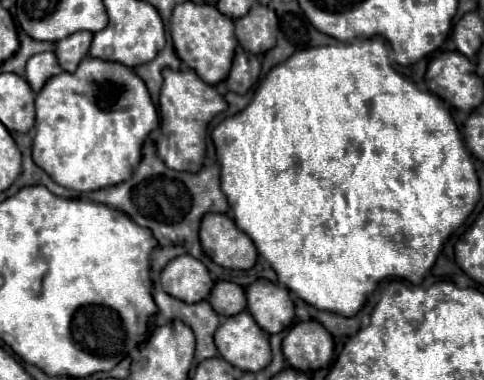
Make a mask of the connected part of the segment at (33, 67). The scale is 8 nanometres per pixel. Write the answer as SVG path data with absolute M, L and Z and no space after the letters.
M39 53L39 55L33 55L29 61L27 61L27 71L25 71L25 79L29 81L31 89L35 93L41 91L41 87L45 85L45 81L53 75L59 75L61 73L61 67L57 65L57 57L55 53Z

